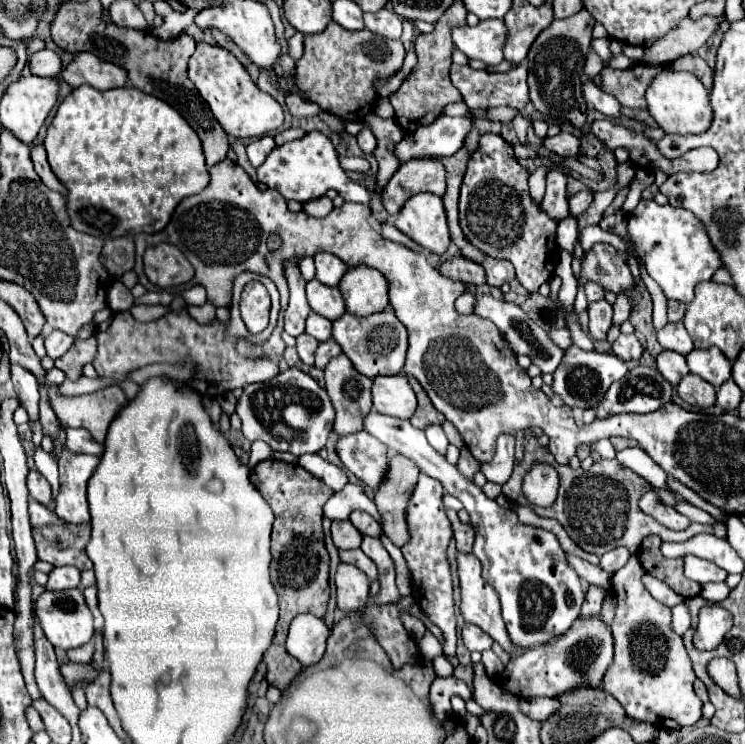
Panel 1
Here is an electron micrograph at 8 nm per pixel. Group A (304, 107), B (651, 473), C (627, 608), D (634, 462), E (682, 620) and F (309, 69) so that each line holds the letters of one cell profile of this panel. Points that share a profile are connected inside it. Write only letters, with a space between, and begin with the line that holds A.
A
B D
C
E
F

